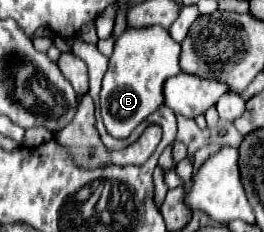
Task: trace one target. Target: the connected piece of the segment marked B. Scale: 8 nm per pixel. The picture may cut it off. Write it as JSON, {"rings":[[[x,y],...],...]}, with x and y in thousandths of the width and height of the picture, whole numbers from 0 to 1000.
{"rings":[[[621,116],[485,125],[432,194],[409,306],[379,392],[379,496],[402,565],[439,599],[477,599],[583,470],[621,444],[629,341],[682,315],[682,194]]]}

